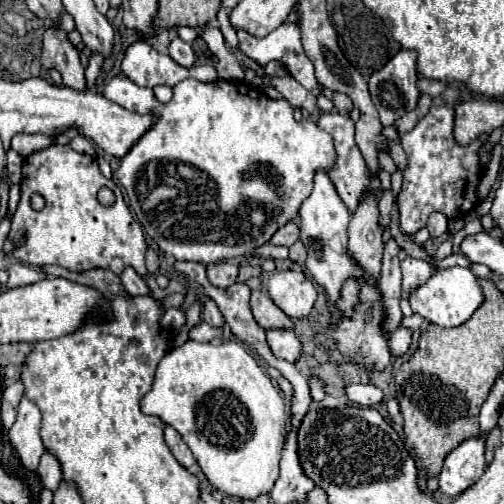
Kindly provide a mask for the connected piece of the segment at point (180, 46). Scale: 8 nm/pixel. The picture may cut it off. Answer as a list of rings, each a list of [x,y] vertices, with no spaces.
[[[175,38],[175,40],[169,44],[169,56],[171,56],[179,66],[185,66],[185,68],[193,66],[193,62],[195,62],[193,48],[191,48],[187,42],[183,42],[181,38]]]

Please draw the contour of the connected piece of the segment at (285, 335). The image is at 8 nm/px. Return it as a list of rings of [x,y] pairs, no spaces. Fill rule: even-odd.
[[[287,328],[267,330],[267,344],[277,358],[283,358],[287,362],[295,362],[301,354],[301,344],[297,336],[293,334],[293,330]]]

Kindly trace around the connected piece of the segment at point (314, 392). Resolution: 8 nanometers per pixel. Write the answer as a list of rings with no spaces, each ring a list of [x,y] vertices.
[[[309,376],[309,388],[311,388],[311,398],[315,402],[321,402],[325,398],[325,382],[317,376]]]

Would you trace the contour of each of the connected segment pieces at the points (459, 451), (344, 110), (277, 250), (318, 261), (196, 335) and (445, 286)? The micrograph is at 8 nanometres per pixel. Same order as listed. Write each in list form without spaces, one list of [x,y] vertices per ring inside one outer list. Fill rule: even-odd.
[[[469,438],[461,442],[443,464],[439,474],[439,490],[447,496],[459,496],[475,484],[485,470],[485,442],[483,438]]]
[[[335,92],[335,96],[333,96],[333,104],[335,104],[335,108],[337,108],[337,112],[339,112],[341,116],[349,116],[349,112],[353,110],[353,102],[351,102],[351,98],[349,98],[347,94],[341,94],[341,92]]]
[[[263,244],[261,248],[255,250],[255,256],[273,258],[273,260],[285,260],[285,258],[289,258],[289,248],[287,246],[275,246],[275,244]]]
[[[319,170],[315,174],[315,186],[311,196],[301,204],[299,210],[301,216],[301,242],[307,246],[309,256],[307,256],[307,272],[315,278],[315,282],[325,290],[327,298],[329,298],[329,306],[331,310],[337,310],[333,304],[339,298],[339,290],[341,284],[355,276],[361,276],[359,266],[355,264],[355,260],[351,260],[347,256],[347,224],[351,220],[351,214],[347,210],[347,206],[341,202],[335,186],[331,184],[327,172]]]
[[[199,322],[193,330],[191,330],[191,340],[197,340],[197,342],[209,342],[213,340],[215,336],[221,336],[223,334],[223,328],[215,328],[215,326],[209,326],[205,322]]]
[[[455,266],[455,268],[439,270],[425,284],[415,288],[411,292],[409,304],[411,304],[413,312],[421,314],[429,322],[449,328],[449,326],[459,326],[459,324],[467,322],[473,316],[473,312],[483,304],[483,300],[485,300],[485,296],[483,296],[483,288],[479,284],[479,278],[469,268]]]

